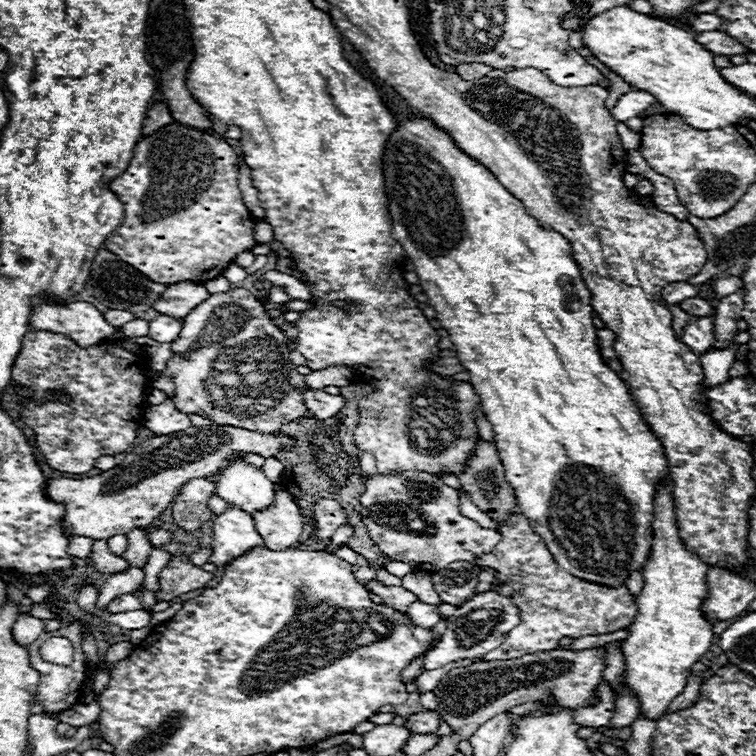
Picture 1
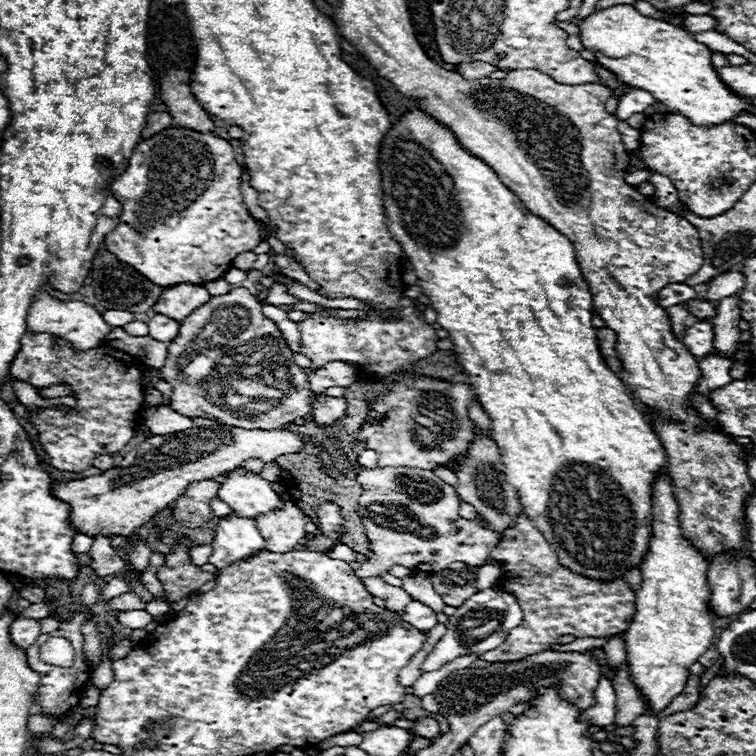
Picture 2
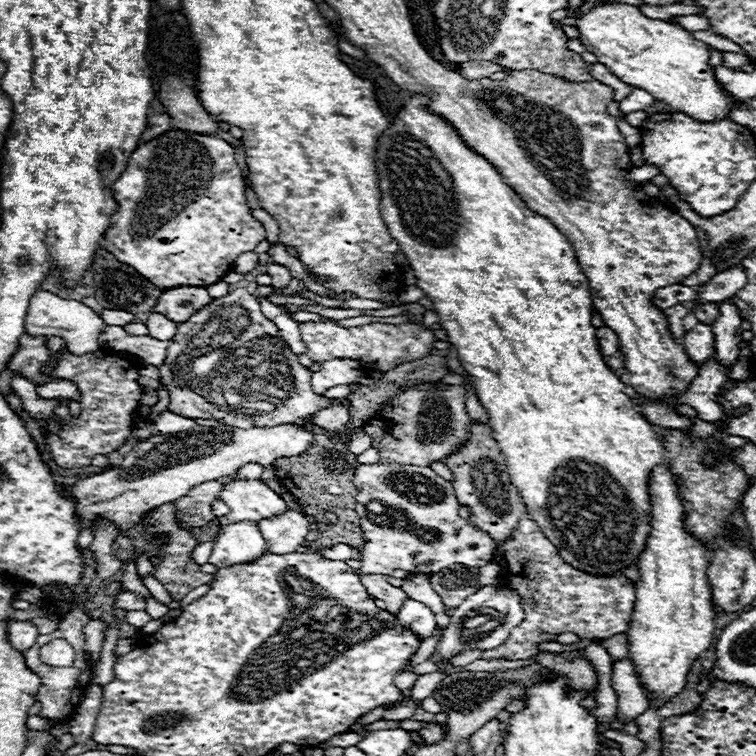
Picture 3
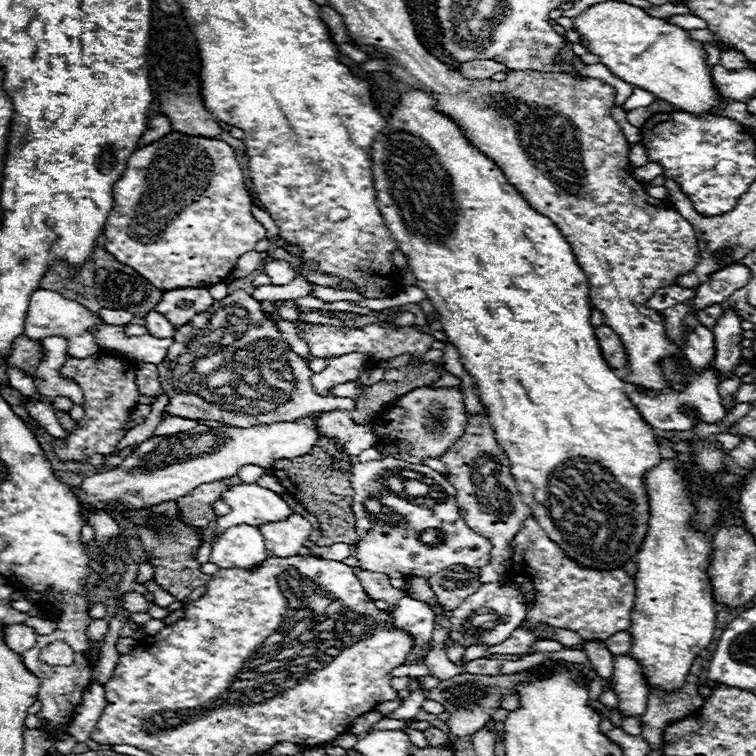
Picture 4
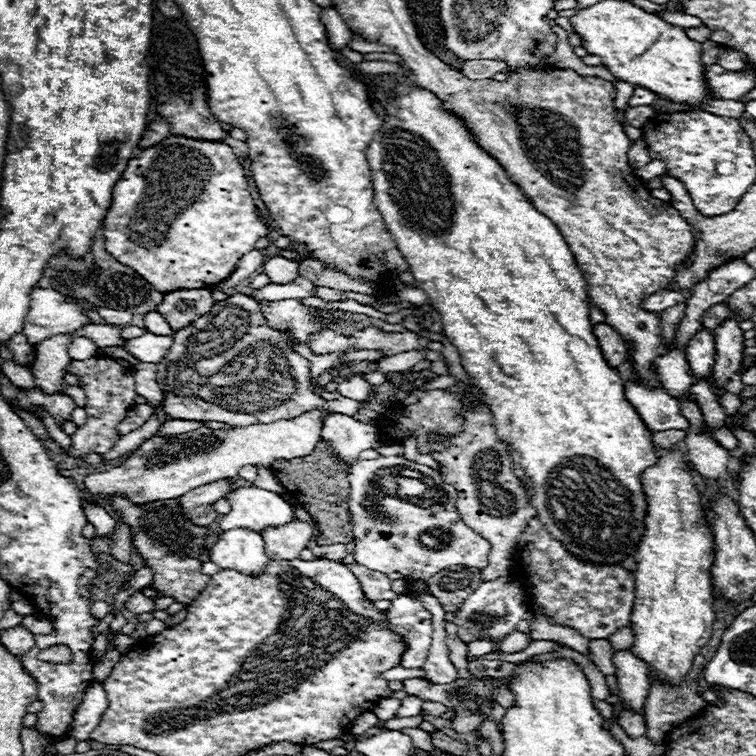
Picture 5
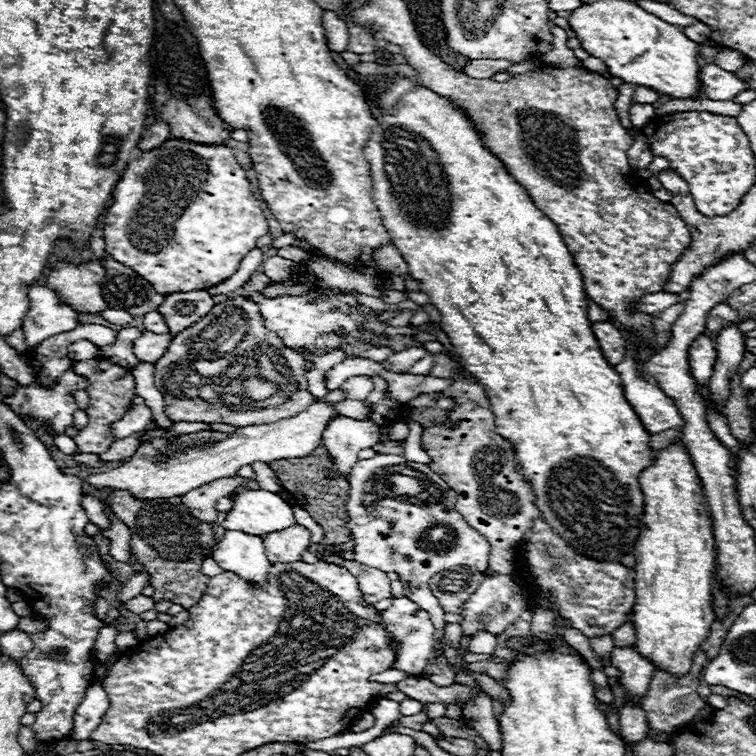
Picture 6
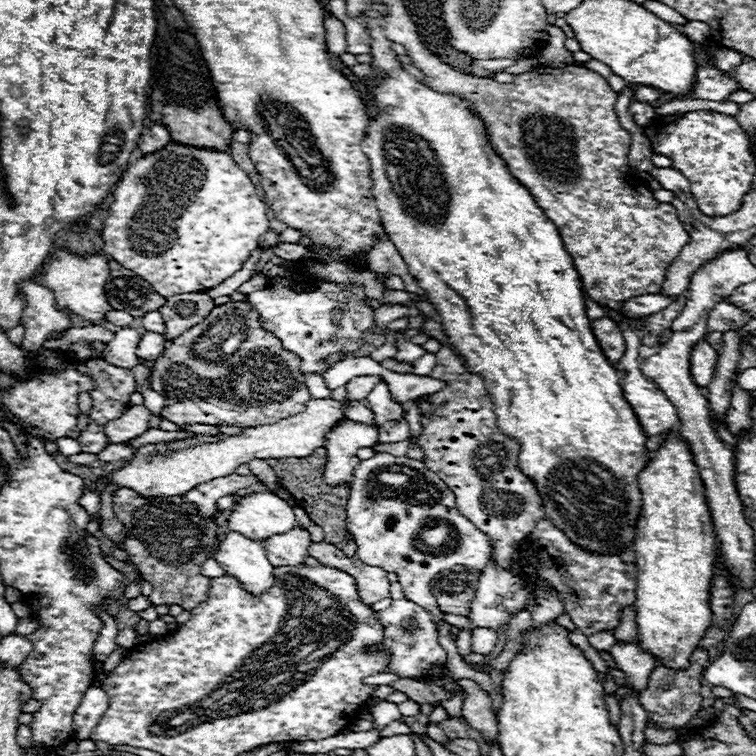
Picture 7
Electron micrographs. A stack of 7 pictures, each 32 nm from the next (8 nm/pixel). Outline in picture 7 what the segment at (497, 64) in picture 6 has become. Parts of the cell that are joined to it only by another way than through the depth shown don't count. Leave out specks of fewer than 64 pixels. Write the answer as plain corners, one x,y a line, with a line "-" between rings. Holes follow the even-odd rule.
490,59
490,60
478,60
472,64
472,76
486,77
490,73
496,73
499,69
508,68
518,62
514,59

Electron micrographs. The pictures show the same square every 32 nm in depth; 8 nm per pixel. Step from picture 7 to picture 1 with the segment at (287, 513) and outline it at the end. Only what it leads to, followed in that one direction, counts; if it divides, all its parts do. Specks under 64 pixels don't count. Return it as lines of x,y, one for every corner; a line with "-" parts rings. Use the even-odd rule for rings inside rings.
240,460
222,472
216,482
216,494
252,516
254,512
262,512
274,504
274,484
262,474
262,470
244,466
244,462
246,460

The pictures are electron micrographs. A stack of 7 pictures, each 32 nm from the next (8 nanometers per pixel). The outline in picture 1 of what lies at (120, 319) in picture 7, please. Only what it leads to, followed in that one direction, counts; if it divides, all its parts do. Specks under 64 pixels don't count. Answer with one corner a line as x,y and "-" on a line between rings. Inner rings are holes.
108,310
108,312
104,312
104,318
108,320
108,324
120,328
122,324
134,320
134,314
128,312
128,310

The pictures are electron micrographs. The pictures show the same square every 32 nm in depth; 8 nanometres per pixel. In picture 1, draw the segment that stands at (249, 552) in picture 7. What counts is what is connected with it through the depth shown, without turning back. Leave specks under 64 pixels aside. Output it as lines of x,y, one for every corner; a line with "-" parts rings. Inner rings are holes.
228,506
228,512
216,516
212,530
214,542
208,562
216,564
218,568
228,566
236,558
248,554
252,548
264,544
252,516
240,512
236,506

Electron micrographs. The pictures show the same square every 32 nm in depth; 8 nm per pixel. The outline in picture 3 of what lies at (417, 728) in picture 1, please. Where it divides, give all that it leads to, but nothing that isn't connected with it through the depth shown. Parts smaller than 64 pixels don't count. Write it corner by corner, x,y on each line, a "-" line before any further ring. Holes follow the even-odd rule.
430,722
426,724
426,728
422,728
422,730
418,730
418,732
424,736
426,744
438,744
438,742
446,736
438,724
430,724

